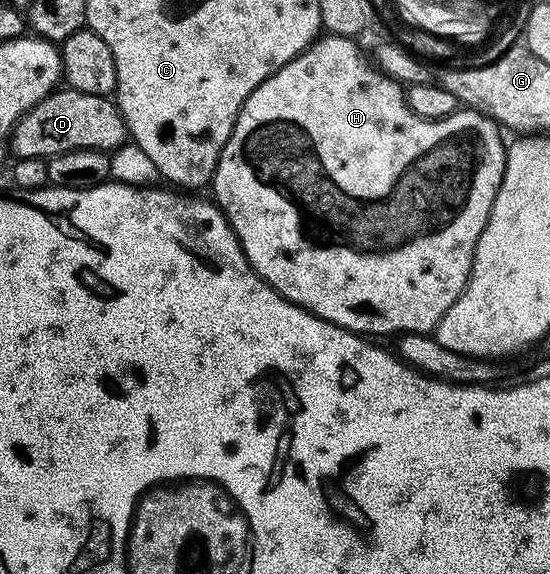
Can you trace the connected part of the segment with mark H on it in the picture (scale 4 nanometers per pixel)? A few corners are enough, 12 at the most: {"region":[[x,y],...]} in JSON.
{"region":[[337,34],[252,90],[213,203],[254,273],[433,333],[506,173]]}

